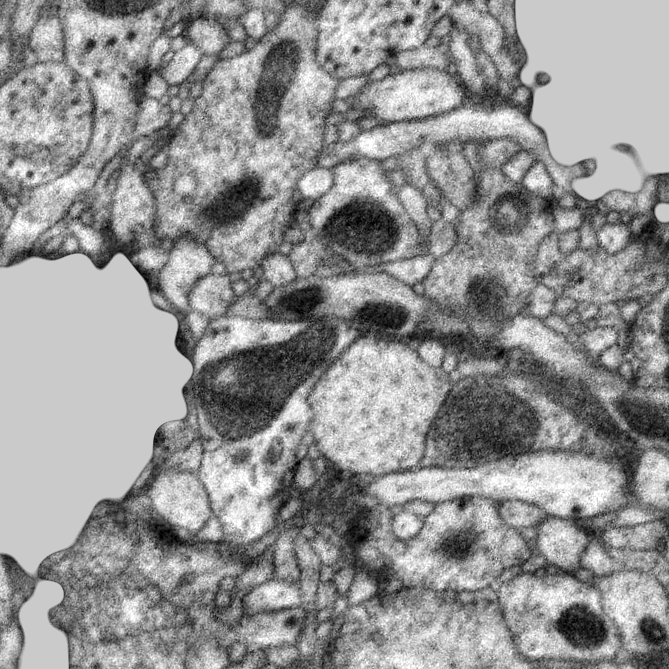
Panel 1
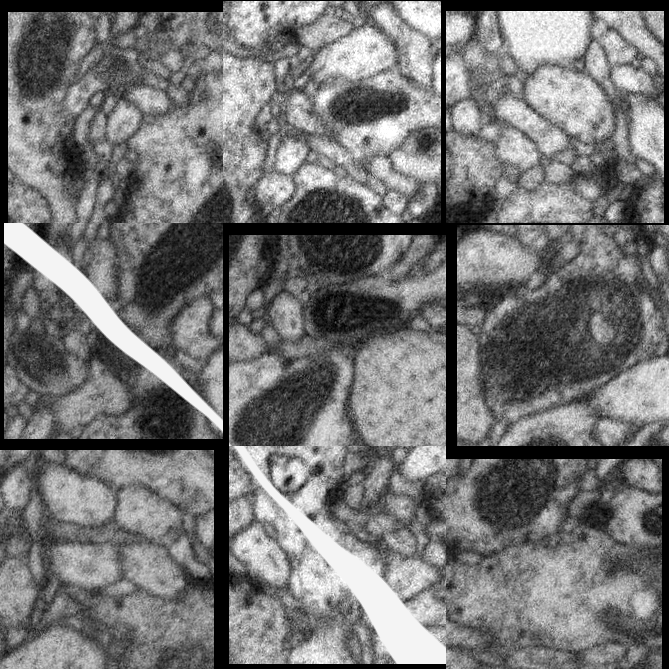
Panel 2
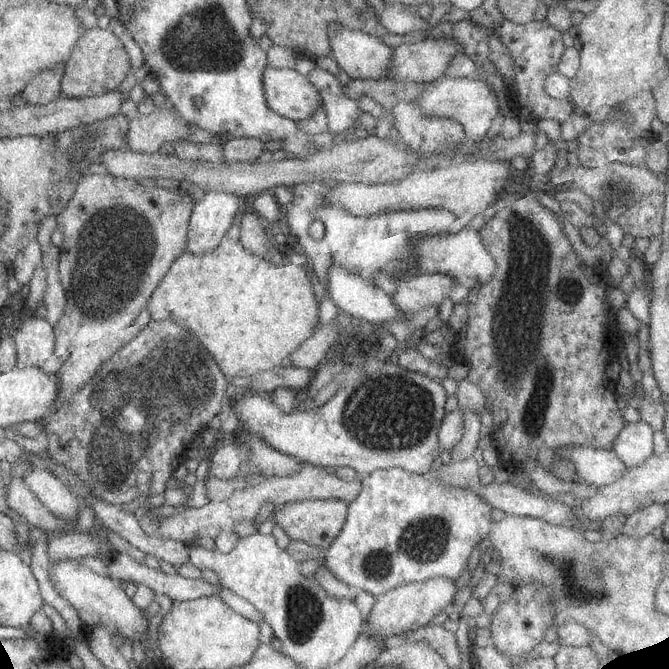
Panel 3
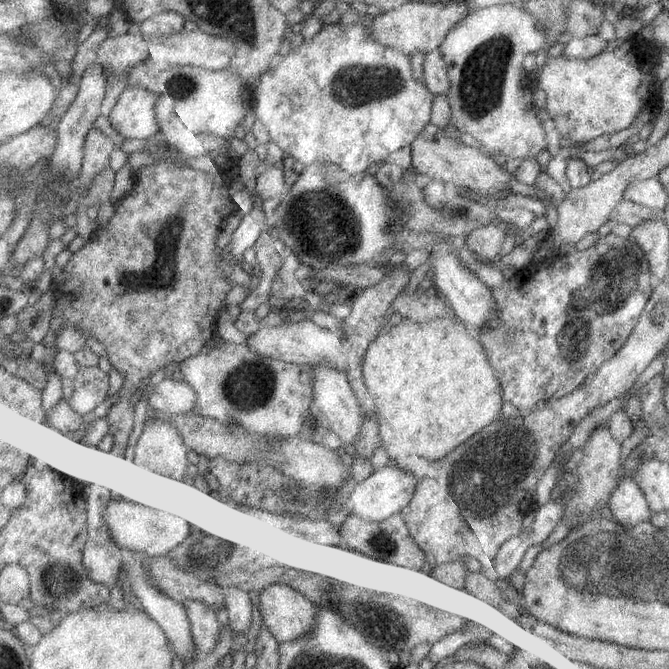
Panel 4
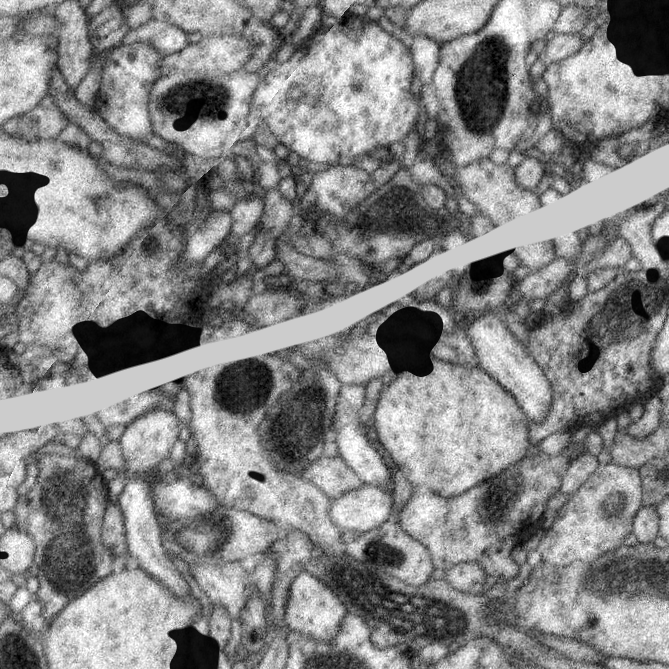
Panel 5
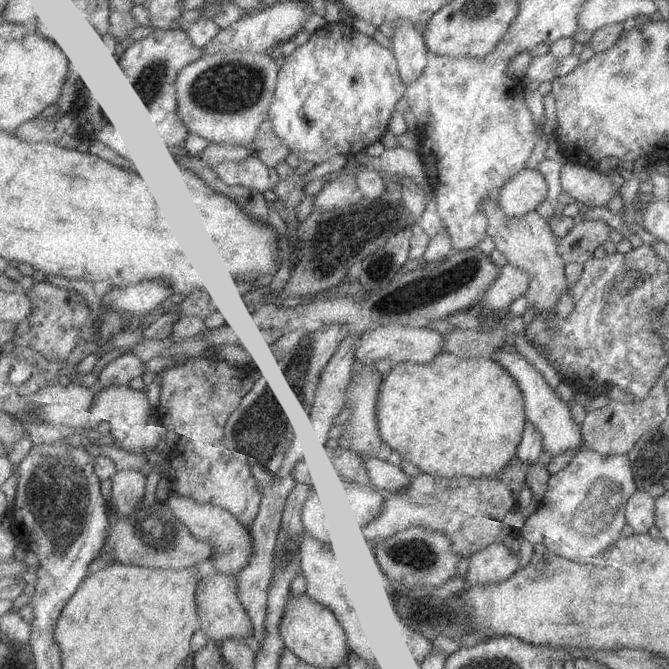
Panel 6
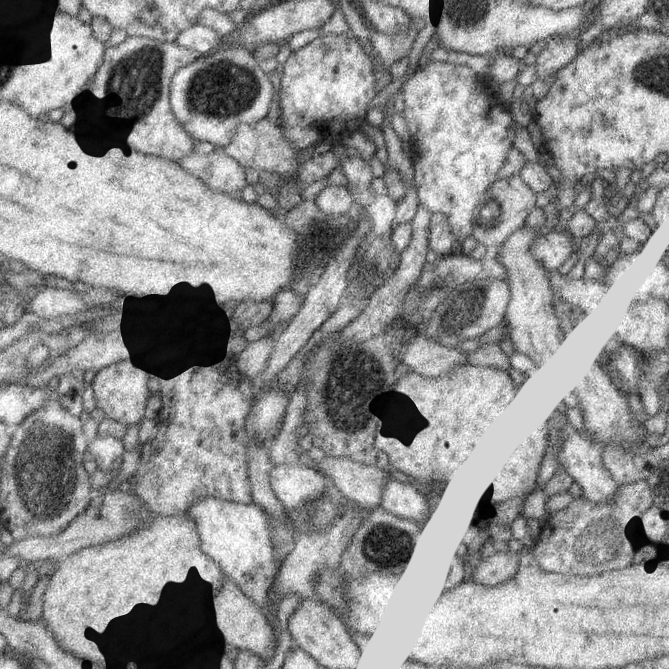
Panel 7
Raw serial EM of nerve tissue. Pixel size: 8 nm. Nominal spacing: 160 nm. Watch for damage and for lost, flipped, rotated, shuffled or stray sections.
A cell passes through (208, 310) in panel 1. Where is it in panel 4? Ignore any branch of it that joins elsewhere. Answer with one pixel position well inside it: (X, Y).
(303, 344)

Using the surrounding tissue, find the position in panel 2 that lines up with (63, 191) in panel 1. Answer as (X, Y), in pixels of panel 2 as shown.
(27, 287)

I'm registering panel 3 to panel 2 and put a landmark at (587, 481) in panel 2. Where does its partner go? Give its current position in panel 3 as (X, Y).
(39, 300)

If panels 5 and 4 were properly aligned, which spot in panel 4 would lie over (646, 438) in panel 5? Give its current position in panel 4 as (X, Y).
(631, 411)

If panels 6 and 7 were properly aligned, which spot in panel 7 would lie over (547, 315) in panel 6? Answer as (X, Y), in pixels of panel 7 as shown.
(535, 318)

